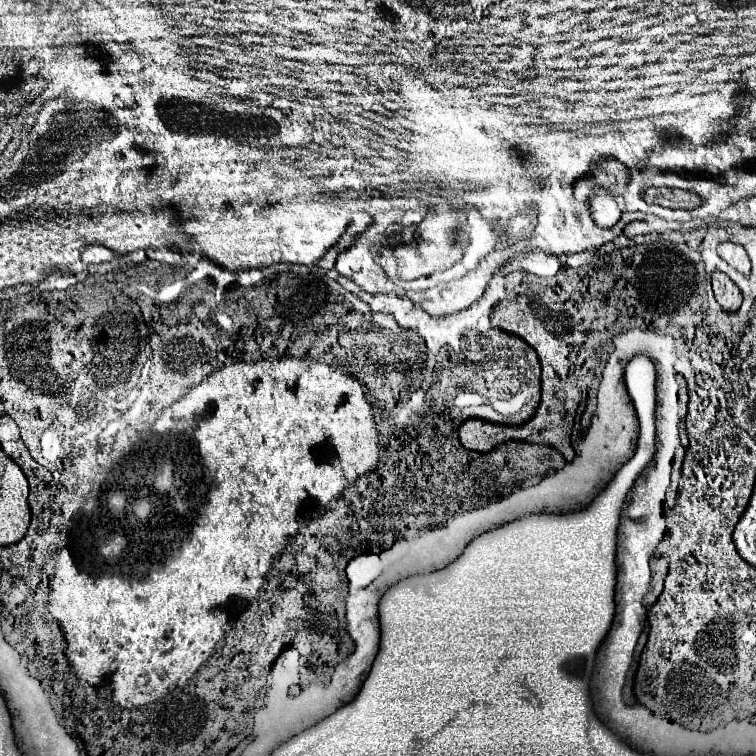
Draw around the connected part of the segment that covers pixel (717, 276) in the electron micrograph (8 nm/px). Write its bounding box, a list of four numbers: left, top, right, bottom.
[713,271,743,311]

